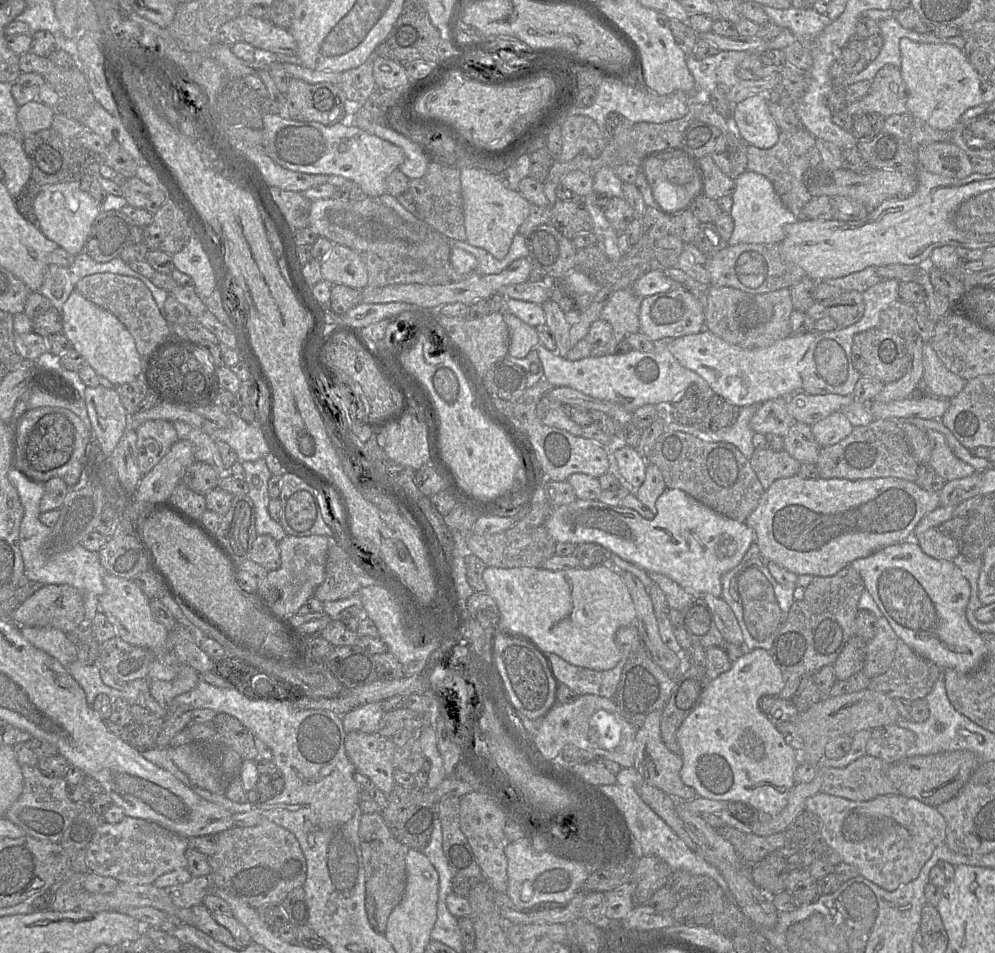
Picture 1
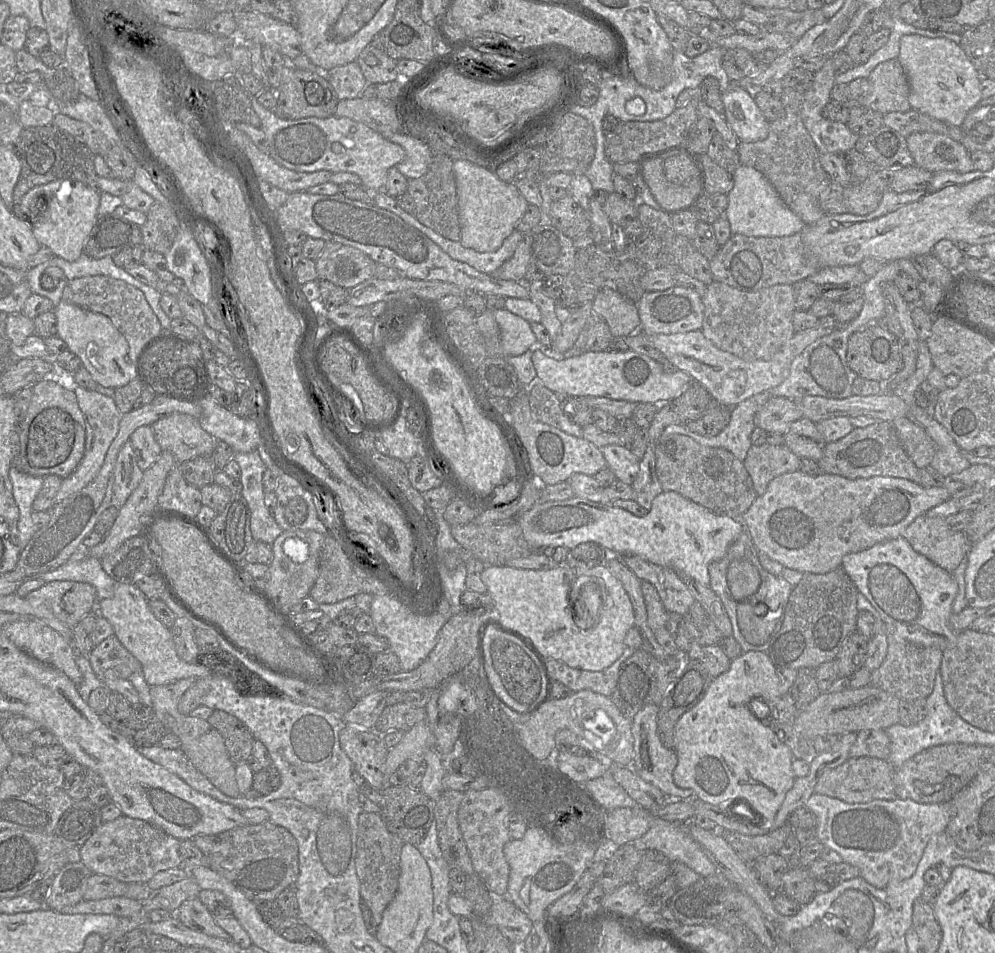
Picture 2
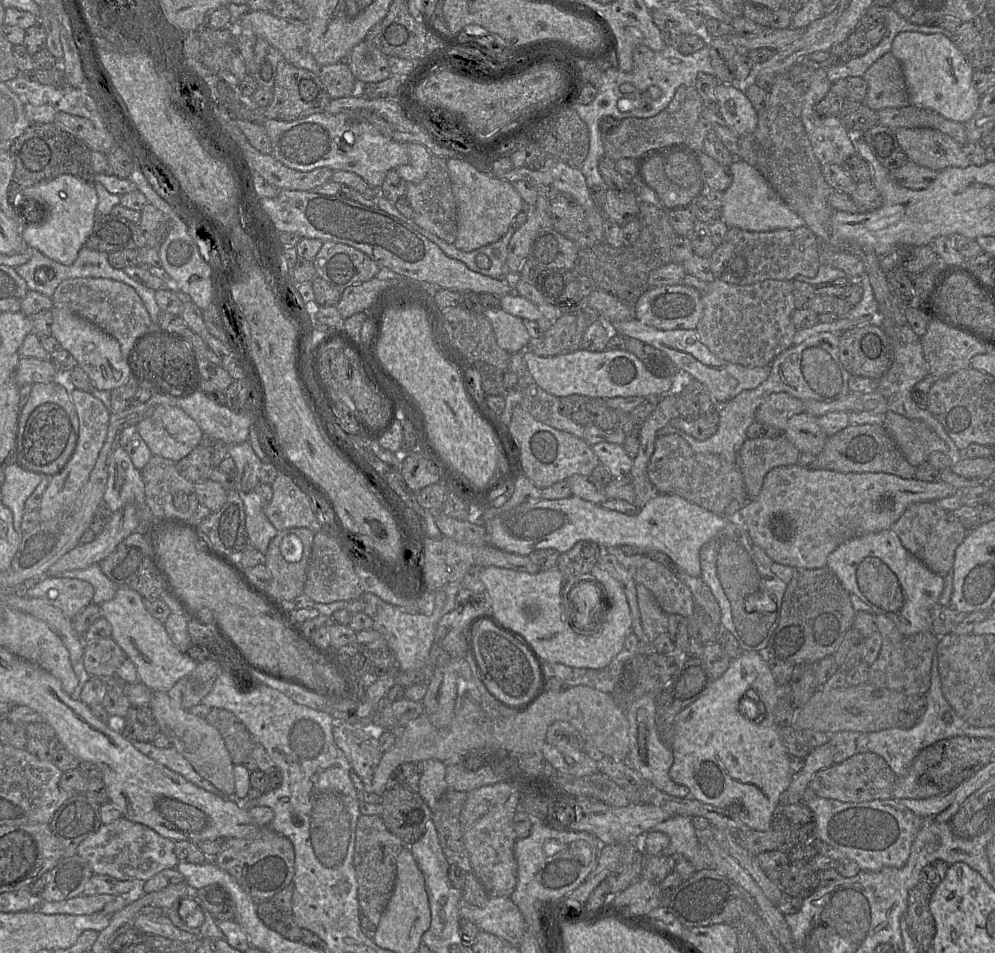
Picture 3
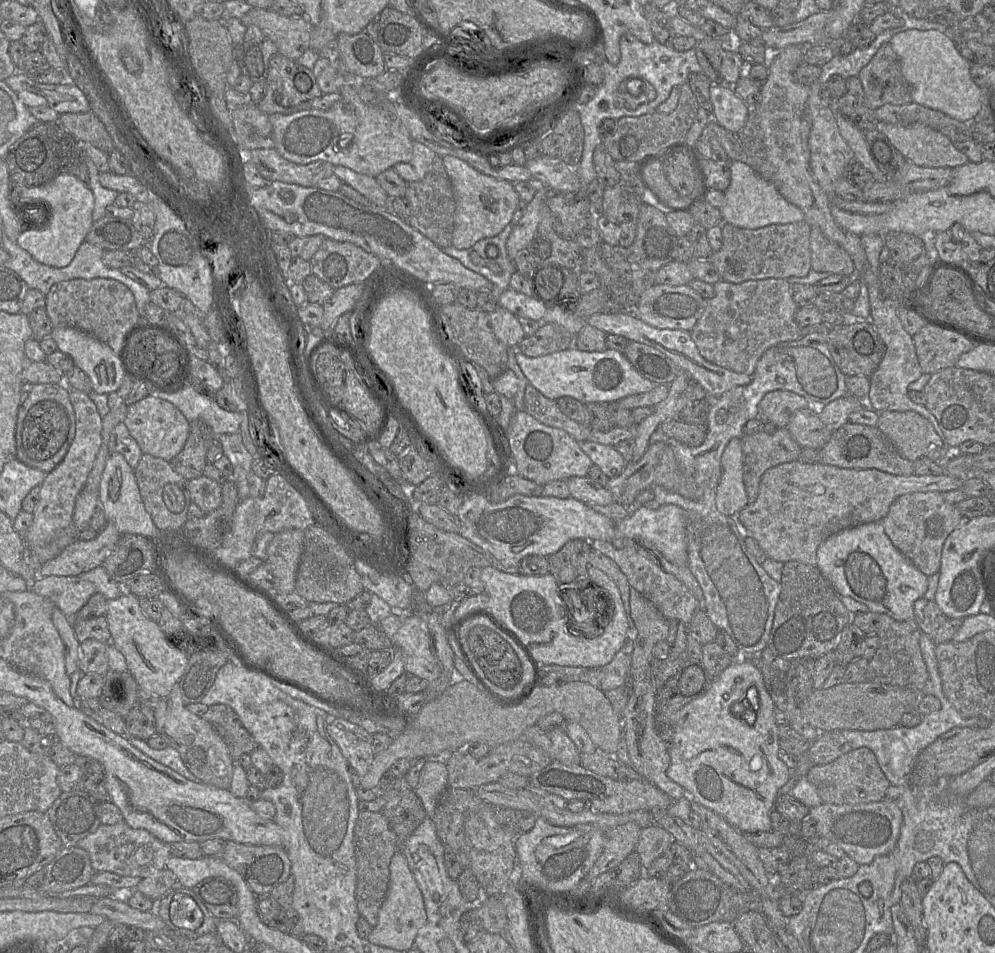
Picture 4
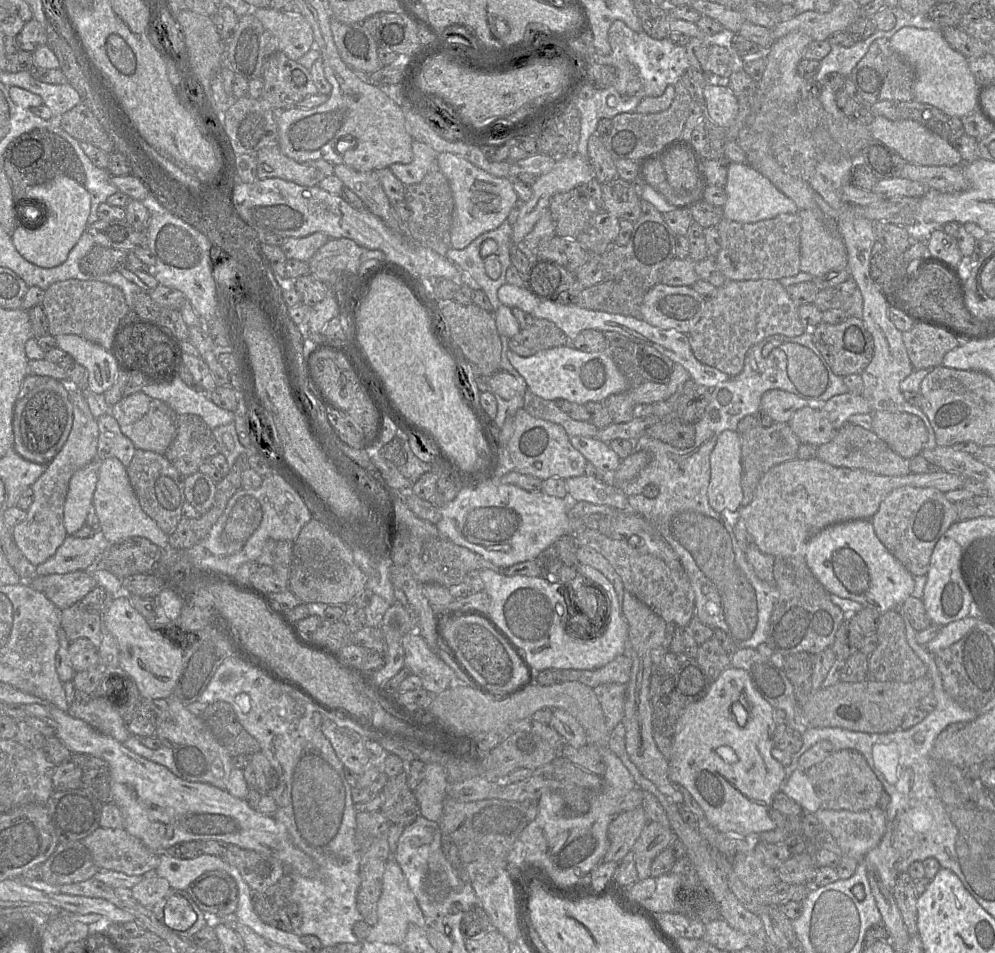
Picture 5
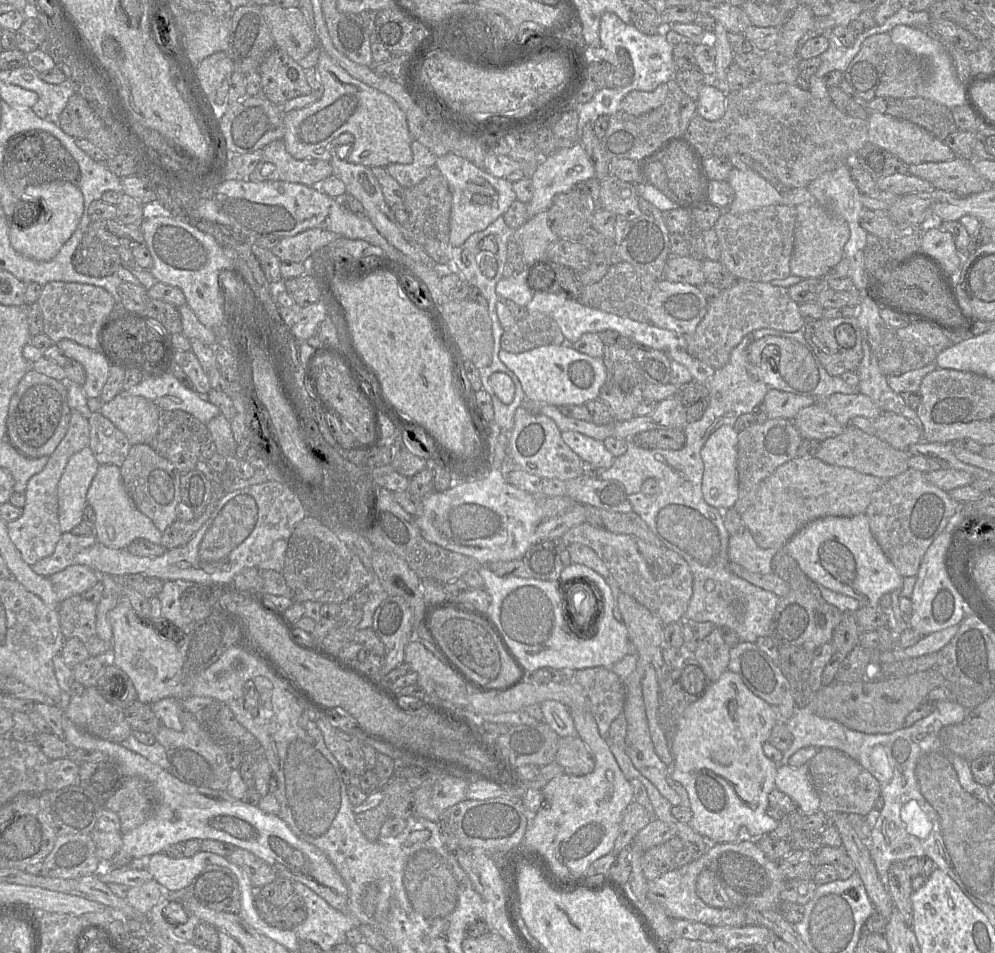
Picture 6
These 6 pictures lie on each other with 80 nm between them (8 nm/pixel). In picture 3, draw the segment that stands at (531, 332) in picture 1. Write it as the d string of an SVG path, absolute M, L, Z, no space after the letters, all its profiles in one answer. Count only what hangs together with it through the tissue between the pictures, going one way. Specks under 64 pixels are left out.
M485 310L485 317L490 321L497 344L509 354L516 353L527 346L531 337L523 319L499 310Z

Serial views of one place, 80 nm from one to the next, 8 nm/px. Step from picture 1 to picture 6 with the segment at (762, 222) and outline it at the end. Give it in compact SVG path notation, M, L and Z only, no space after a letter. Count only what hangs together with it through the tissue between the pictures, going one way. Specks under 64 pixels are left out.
M733 168L727 182L734 191L734 199L727 209L722 210L739 215L770 205L783 205L780 188L753 170Z

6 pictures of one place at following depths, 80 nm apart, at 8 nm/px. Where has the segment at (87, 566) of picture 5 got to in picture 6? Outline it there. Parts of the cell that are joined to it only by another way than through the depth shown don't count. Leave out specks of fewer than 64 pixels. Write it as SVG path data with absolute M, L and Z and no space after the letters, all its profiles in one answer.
M64 532L58 541L52 555L41 559L32 567L33 571L41 576L51 575L64 570L66 567L75 564L75 556L83 549L98 542L94 535L77 536L70 532Z

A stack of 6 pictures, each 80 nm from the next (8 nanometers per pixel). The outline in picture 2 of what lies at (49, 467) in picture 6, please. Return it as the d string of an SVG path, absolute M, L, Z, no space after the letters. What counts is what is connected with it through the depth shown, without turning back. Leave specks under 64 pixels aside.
M80 386L73 387L78 405L86 419L85 451L76 470L68 477L62 479L60 488L54 497L54 504L60 503L70 495L80 491L97 476L104 462L105 455L118 433L119 423L123 415L118 410L113 397Z

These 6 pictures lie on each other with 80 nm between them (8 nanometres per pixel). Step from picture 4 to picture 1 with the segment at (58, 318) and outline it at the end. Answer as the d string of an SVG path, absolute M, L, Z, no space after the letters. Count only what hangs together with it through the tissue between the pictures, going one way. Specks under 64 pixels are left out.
M108 272L95 273L78 281L75 290L119 319L133 336L137 351L144 361L150 357L156 346L171 334L171 326L161 314L151 291L134 277Z

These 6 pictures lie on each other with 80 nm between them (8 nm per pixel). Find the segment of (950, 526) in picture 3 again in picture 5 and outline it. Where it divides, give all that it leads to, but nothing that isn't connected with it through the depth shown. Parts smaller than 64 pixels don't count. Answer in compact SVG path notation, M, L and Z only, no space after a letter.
M911 486L891 491L871 518L878 539L913 576L927 574L937 541L957 521L956 504L948 501L943 492Z

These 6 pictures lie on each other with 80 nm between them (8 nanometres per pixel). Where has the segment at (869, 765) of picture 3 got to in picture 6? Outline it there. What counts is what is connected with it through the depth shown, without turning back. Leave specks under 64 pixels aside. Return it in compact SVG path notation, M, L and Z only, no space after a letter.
M820 748L808 766L813 787L820 799L819 809L825 814L867 816L881 796L879 781L859 762L840 750Z

